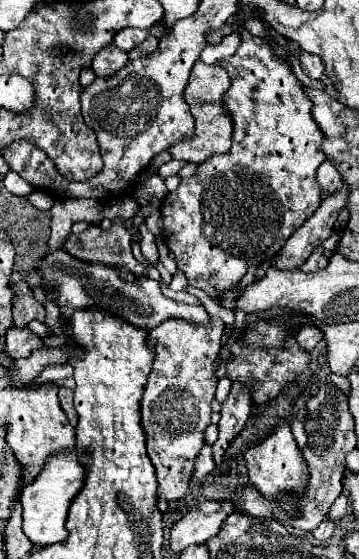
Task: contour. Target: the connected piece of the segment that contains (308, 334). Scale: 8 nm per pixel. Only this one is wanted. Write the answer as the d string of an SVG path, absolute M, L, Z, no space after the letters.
M303 325L301 329L299 329L299 333L297 333L297 343L305 349L305 351L311 351L319 341L323 339L323 333L321 333L321 329L317 327L317 325Z

